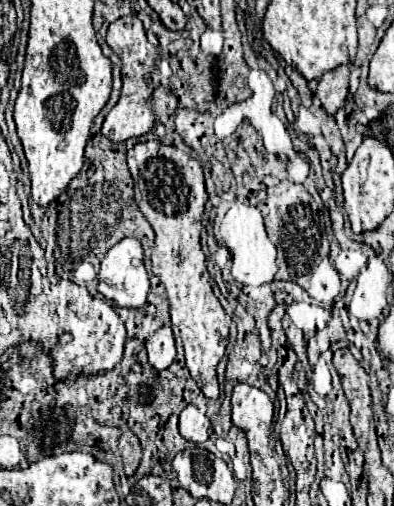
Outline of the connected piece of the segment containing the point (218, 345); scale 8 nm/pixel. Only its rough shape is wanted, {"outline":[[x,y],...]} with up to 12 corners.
{"outline":[[135,143],[135,203],[155,231],[153,273],[203,395],[231,317],[199,245],[201,163]]}

